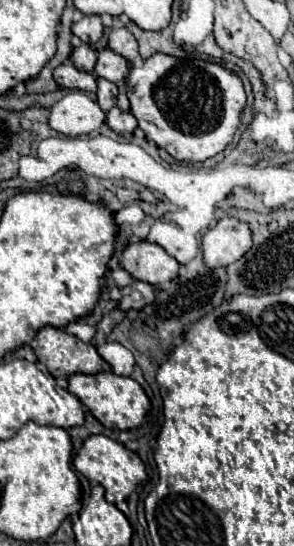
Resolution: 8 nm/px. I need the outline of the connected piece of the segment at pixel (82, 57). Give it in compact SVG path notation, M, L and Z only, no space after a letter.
M81 43L79 47L73 47L73 51L71 51L71 63L77 69L91 73L93 67L95 67L95 61L97 61L97 51L91 45Z

